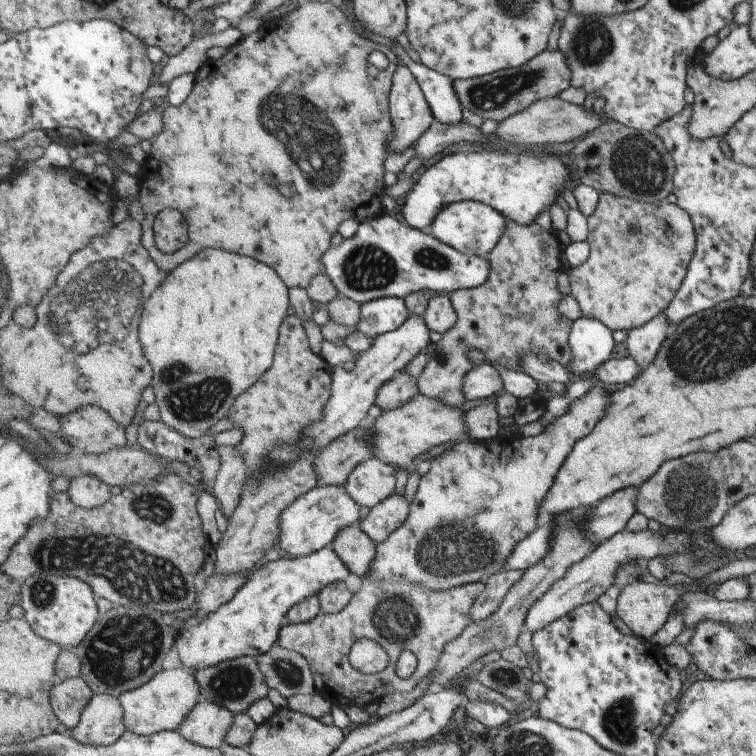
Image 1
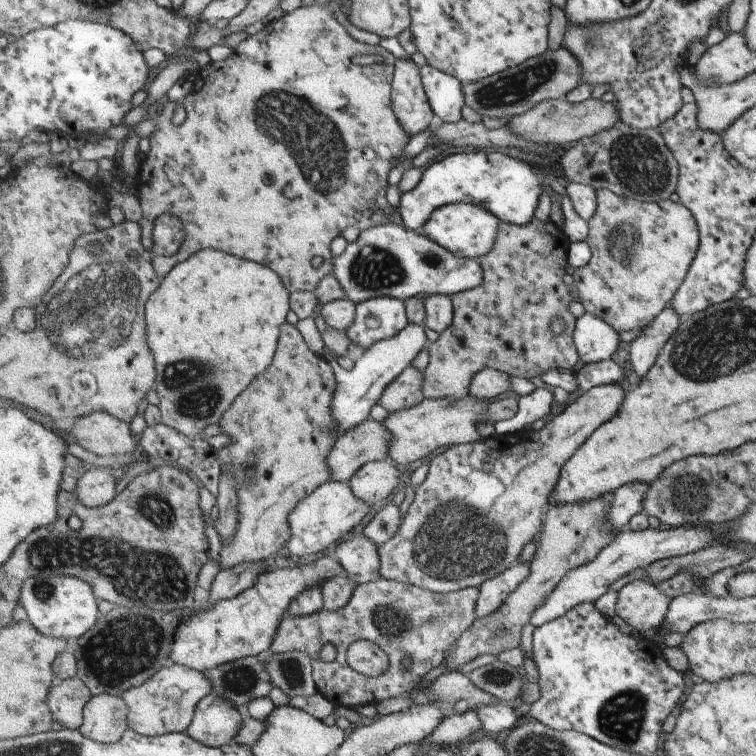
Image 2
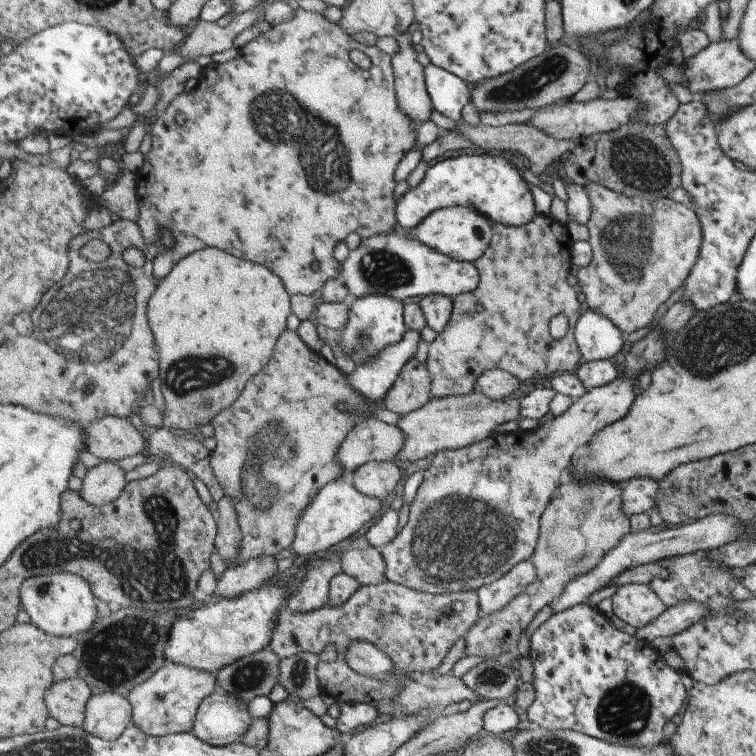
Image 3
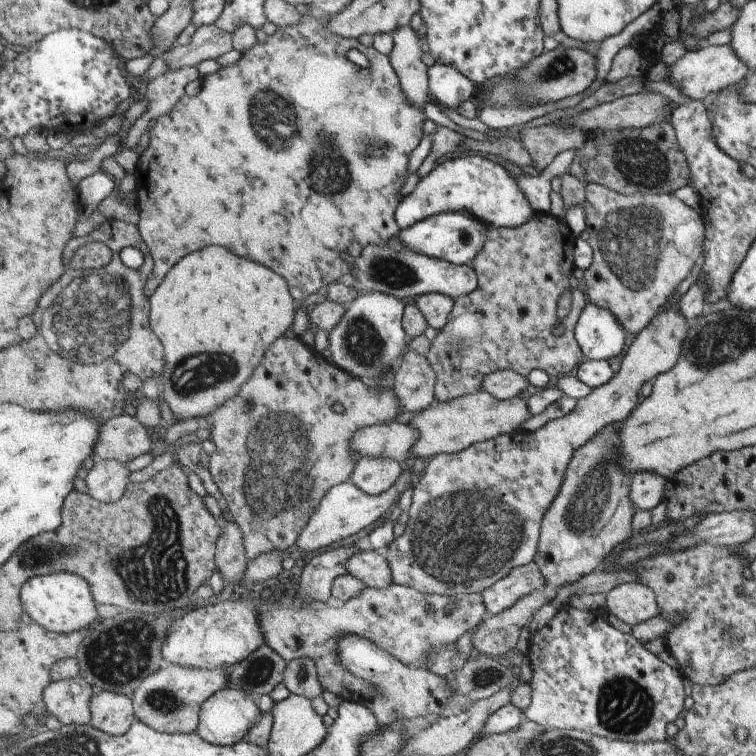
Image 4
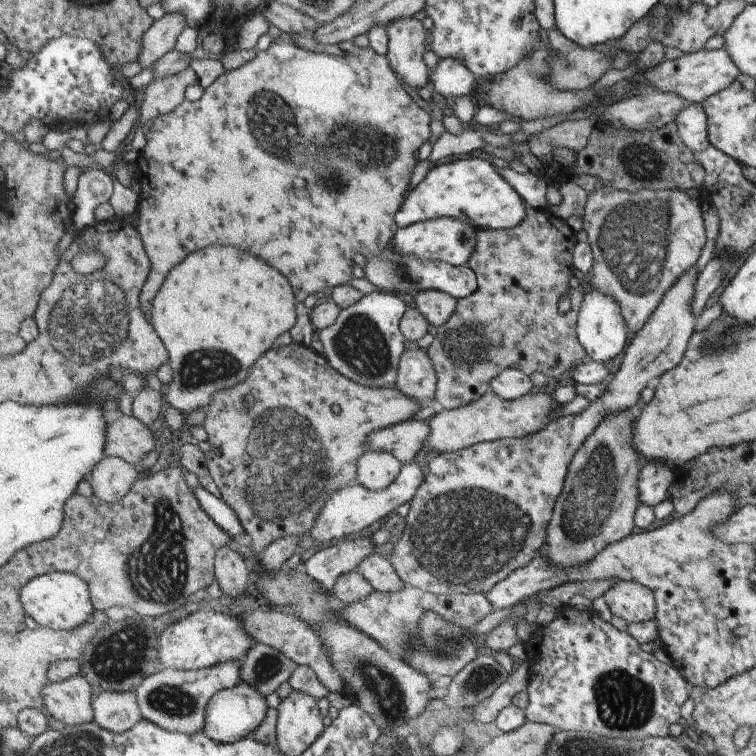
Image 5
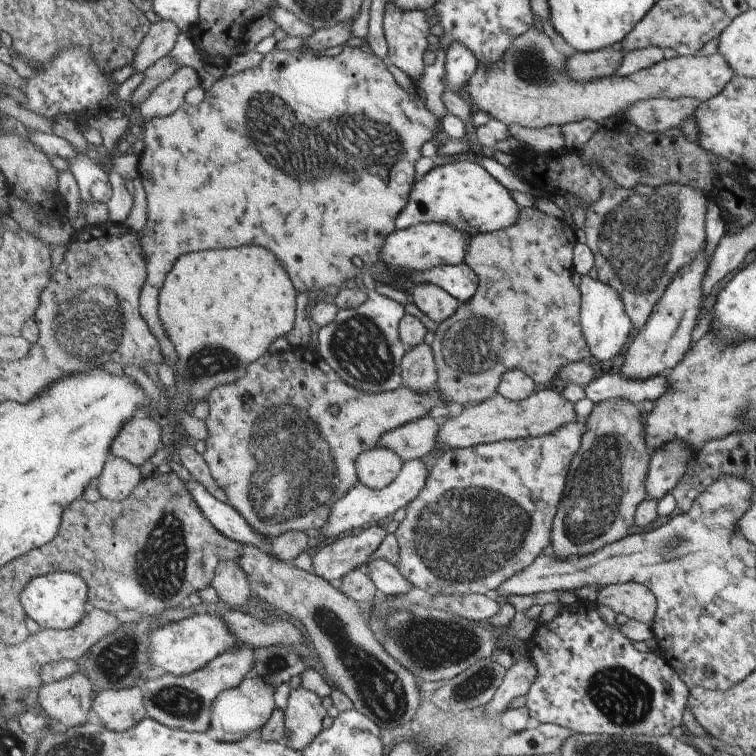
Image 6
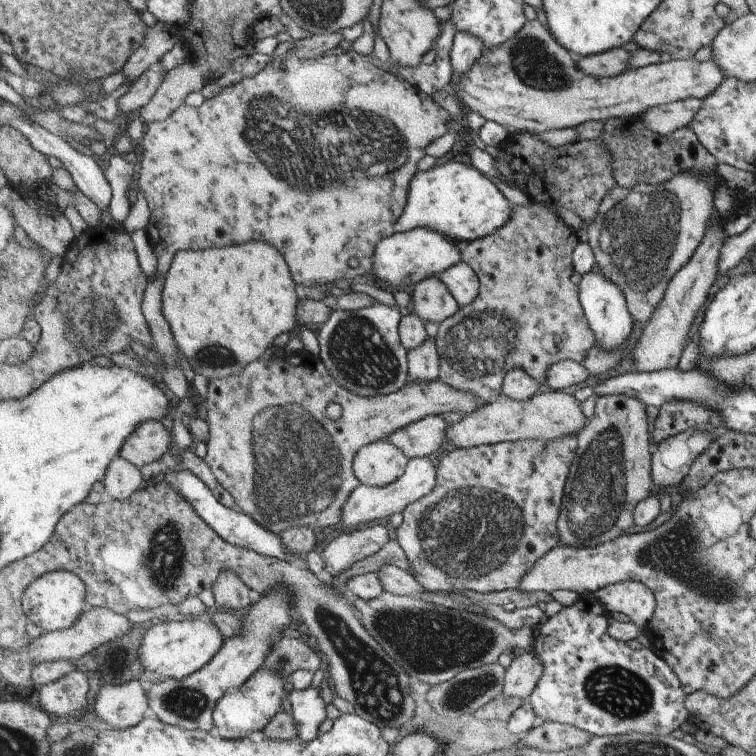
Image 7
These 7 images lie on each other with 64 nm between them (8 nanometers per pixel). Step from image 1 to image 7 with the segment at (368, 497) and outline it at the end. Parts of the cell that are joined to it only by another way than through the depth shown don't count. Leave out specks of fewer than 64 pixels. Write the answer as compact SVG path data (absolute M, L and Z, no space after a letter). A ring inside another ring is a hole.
M386 439L367 444L354 460L356 477L372 487L384 487L397 482L406 473L410 459L399 446Z

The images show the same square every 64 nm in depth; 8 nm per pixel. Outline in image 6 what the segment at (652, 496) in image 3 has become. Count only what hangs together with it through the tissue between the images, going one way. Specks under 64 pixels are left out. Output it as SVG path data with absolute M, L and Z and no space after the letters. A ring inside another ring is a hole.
M685 440L669 442L653 453L650 472L647 473L647 492L650 498L661 500L681 482L687 474L687 462L694 454Z

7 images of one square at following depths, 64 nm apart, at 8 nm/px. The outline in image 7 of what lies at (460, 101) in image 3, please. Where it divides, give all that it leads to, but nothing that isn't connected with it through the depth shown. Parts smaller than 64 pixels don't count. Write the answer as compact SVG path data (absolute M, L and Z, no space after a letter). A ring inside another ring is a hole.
M458 30L454 38L453 50L451 51L451 62L453 71L457 74L469 72L484 52L485 44L483 38L477 38L469 32Z

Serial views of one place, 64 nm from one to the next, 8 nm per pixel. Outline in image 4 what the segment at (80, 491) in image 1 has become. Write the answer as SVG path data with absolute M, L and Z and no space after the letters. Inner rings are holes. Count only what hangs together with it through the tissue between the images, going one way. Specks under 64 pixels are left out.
M96 458L86 476L86 493L97 502L117 502L129 488L131 470L119 460Z

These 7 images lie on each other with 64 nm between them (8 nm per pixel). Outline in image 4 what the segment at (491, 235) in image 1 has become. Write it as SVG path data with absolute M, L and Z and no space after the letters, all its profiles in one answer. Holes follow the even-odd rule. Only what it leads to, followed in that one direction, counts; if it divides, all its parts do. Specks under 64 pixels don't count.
M446 212L426 218L410 229L402 229L396 241L404 246L405 250L421 251L433 258L447 259L458 265L469 265L483 250L487 242L487 223L481 222L467 212Z

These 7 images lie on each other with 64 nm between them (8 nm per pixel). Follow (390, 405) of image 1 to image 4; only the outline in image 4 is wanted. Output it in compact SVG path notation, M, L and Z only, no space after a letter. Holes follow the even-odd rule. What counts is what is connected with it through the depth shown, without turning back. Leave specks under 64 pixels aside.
M410 349L397 365L394 391L400 397L404 411L424 411L436 398L437 374L428 360Z

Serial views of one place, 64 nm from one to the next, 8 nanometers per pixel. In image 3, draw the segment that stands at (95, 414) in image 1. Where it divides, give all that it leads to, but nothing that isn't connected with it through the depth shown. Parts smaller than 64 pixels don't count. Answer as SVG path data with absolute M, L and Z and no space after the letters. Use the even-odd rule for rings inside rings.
M115 415L105 416L101 420L95 420L85 424L85 430L87 430L87 438L90 439L90 445L87 446L89 451L103 460L117 461L122 460L125 457L135 456L136 454L143 454L147 452L148 445L148 433L147 431L137 430L129 418L116 417Z

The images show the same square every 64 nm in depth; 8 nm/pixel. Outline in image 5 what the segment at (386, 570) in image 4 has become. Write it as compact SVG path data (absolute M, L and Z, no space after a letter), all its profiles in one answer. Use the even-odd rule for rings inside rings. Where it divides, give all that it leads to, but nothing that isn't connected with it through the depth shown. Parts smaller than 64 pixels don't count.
M373 553L369 558L361 560L357 568L377 591L399 592L406 587L403 580L399 578L395 566L382 554Z

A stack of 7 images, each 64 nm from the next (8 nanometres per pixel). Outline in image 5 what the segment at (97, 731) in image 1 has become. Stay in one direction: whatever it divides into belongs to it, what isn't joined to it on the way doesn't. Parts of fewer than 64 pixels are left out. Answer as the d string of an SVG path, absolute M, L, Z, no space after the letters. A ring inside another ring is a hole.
M102 691L93 700L95 722L105 730L123 734L141 721L138 692Z

